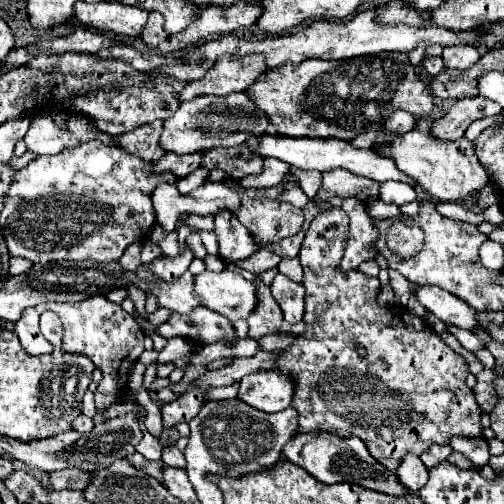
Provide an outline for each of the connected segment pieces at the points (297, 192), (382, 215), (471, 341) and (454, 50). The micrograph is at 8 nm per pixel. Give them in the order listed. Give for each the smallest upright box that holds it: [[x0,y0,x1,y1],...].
[[282,183,310,209],[368,201,400,219],[447,324,486,353],[442,45,480,69]]

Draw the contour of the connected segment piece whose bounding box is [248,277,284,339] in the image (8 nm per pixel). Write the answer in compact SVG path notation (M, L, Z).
M256 277L256 289L258 289L258 305L256 311L252 311L252 315L248 317L248 335L252 339L260 339L264 335L276 333L282 325L282 311L278 307L278 303L274 301L274 297L270 295L270 287L264 285L262 277Z

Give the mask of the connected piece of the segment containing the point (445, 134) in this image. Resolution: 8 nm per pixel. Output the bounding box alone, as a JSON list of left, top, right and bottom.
[432,95,502,141]

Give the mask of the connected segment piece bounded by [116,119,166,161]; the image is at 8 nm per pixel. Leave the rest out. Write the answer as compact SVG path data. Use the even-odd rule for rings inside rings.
M156 119L150 125L136 127L134 131L116 137L120 143L120 149L124 149L126 153L132 153L136 157L142 157L146 161L162 159L166 155L166 151L160 147L160 141L158 141L162 125L164 125L164 121Z

